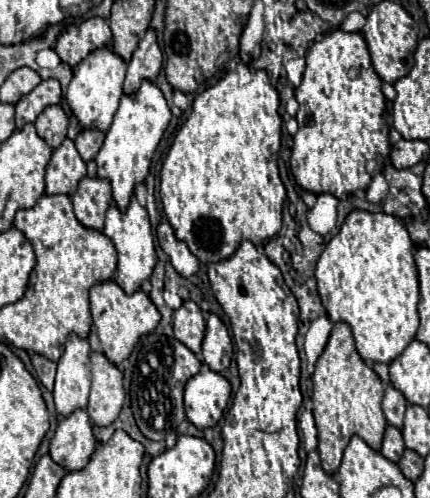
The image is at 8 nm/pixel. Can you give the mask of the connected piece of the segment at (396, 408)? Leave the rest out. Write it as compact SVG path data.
M389 386L385 390L385 398L383 398L383 414L387 418L387 424L401 430L403 428L405 410L407 410L407 402L405 402L403 394L397 392L393 386Z

